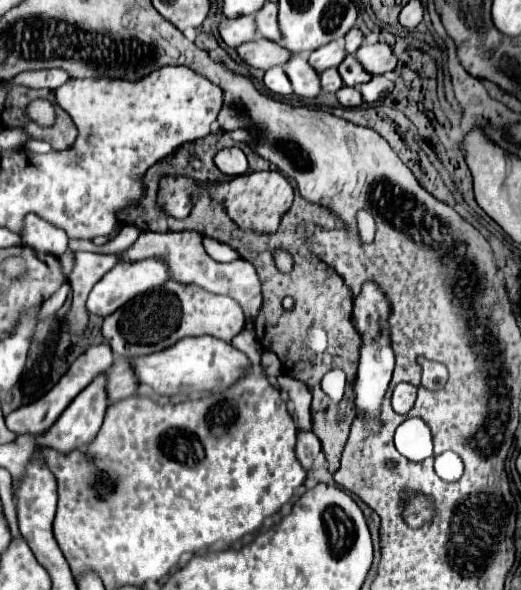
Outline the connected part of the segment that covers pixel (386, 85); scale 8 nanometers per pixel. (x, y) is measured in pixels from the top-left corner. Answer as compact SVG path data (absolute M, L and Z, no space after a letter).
M385 73L385 75L375 75L369 83L359 85L357 89L361 91L363 101L367 101L367 103L377 103L377 101L385 99L385 97L393 91L393 87L395 87L395 81L391 79L391 75Z

